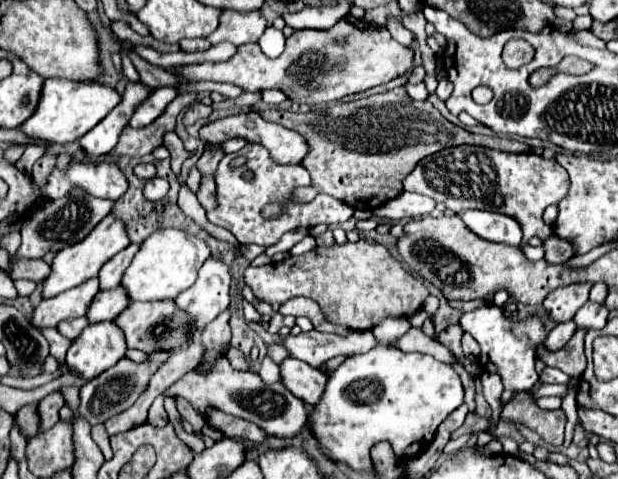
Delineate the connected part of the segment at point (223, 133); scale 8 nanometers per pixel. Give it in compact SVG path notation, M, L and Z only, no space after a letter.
M254 111L244 113L244 115L232 115L232 117L218 119L218 121L208 123L200 129L200 139L204 143L220 143L222 137L248 137L250 141L264 145L270 151L270 157L280 165L300 165L304 161L306 153L308 153L308 145L306 145L304 137L300 137L300 133L290 131L290 129L278 125L278 123L266 121Z

